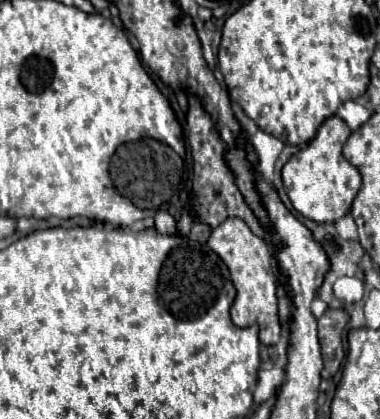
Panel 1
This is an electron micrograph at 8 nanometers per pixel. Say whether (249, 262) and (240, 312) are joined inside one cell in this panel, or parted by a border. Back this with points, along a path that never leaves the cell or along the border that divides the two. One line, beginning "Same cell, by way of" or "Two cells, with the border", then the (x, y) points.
Same cell, by way of (243, 277)

